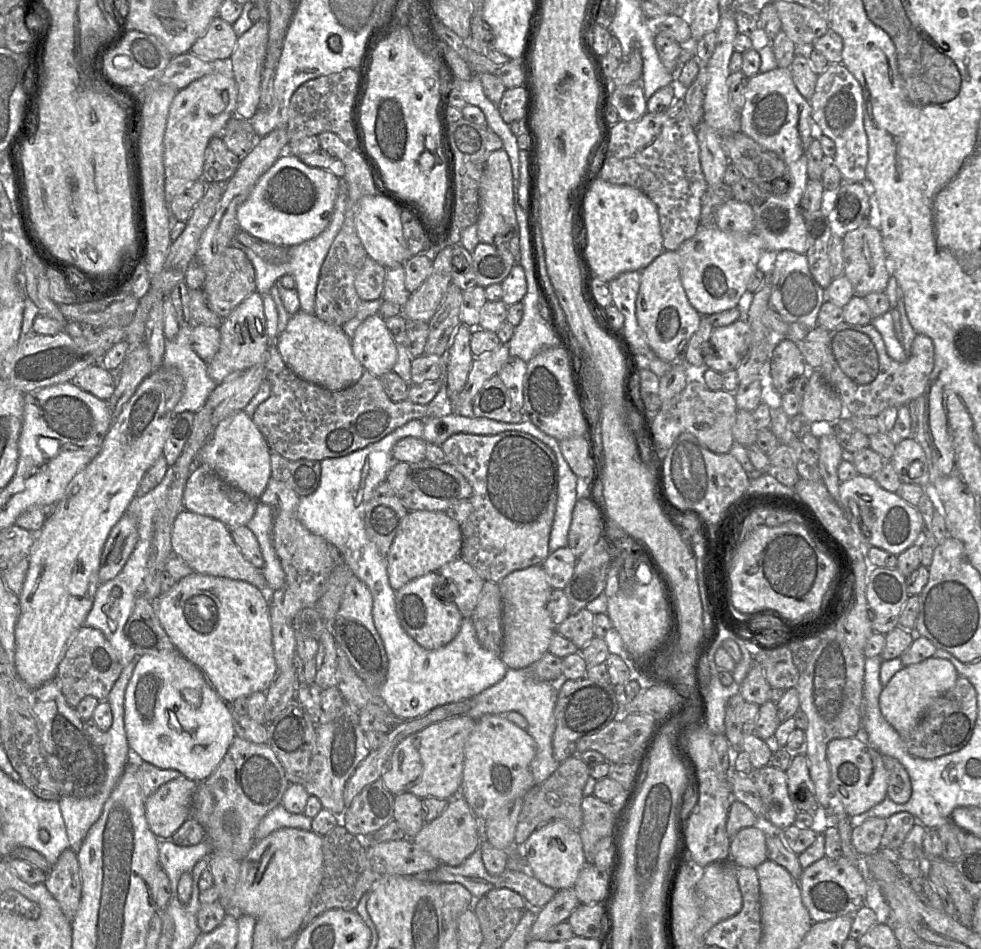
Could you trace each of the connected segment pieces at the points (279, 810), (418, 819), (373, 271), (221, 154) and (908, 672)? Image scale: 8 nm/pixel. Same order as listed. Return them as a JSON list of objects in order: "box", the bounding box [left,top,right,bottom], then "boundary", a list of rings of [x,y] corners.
[{"box":[255,804,312,841],"boundary":[[[280,804],[269,811],[259,823],[255,832],[256,841],[267,837],[270,833],[280,828],[298,828],[312,831],[312,819],[304,813],[290,813]]]},{"box":[393,792,426,838],"boundary":[[[409,792],[395,795],[393,819],[404,832],[404,838],[414,838],[426,823],[423,818],[422,799]]]},{"box":[354,257,386,301],"boundary":[[[367,257],[364,265],[359,270],[354,286],[362,301],[382,299],[386,268],[381,266],[371,257]]]},{"box":[202,136,240,183],"boundary":[[[214,136],[206,149],[202,179],[206,183],[226,183],[239,167],[240,159],[231,152],[223,139]]]},{"box":[879,657,958,737],"boundary":[[[930,657],[917,664],[904,666],[882,689],[879,697],[880,711],[901,737],[907,737],[933,701],[951,689],[958,677],[952,663],[942,658]]]}]

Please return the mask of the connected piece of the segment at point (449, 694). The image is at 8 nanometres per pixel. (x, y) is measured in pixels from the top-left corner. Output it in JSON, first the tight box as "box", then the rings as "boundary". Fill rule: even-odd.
{"box":[297,420,507,720],"boundary":[[[411,420],[397,428],[383,439],[367,447],[357,450],[343,457],[327,458],[320,462],[321,477],[316,491],[300,498],[297,509],[297,518],[311,533],[316,534],[334,545],[340,552],[342,561],[352,573],[369,589],[373,598],[372,617],[374,625],[384,645],[388,672],[385,683],[380,689],[380,696],[392,711],[403,720],[420,717],[436,707],[472,699],[485,689],[495,685],[503,679],[507,667],[501,655],[484,649],[477,640],[473,622],[470,618],[463,618],[461,628],[455,638],[443,647],[436,650],[427,650],[415,642],[402,628],[396,613],[395,591],[391,588],[387,573],[386,557],[383,557],[377,546],[369,540],[365,531],[365,510],[374,490],[380,483],[386,481],[391,468],[396,463],[392,455],[395,444],[405,438],[422,438],[424,420]]]}

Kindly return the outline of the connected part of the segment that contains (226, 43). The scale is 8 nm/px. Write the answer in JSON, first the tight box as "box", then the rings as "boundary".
{"box":[190,15,237,62],"boundary":[[[217,15],[190,52],[209,62],[228,61],[236,47],[237,38],[233,26]]]}

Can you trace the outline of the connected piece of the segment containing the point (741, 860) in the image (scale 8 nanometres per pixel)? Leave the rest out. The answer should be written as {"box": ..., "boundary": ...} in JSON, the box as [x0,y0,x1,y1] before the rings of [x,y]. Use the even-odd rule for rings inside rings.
{"box":[730,827,767,868],"boundary":[[[757,827],[740,830],[730,843],[731,860],[738,867],[756,868],[767,860],[765,832]]]}

